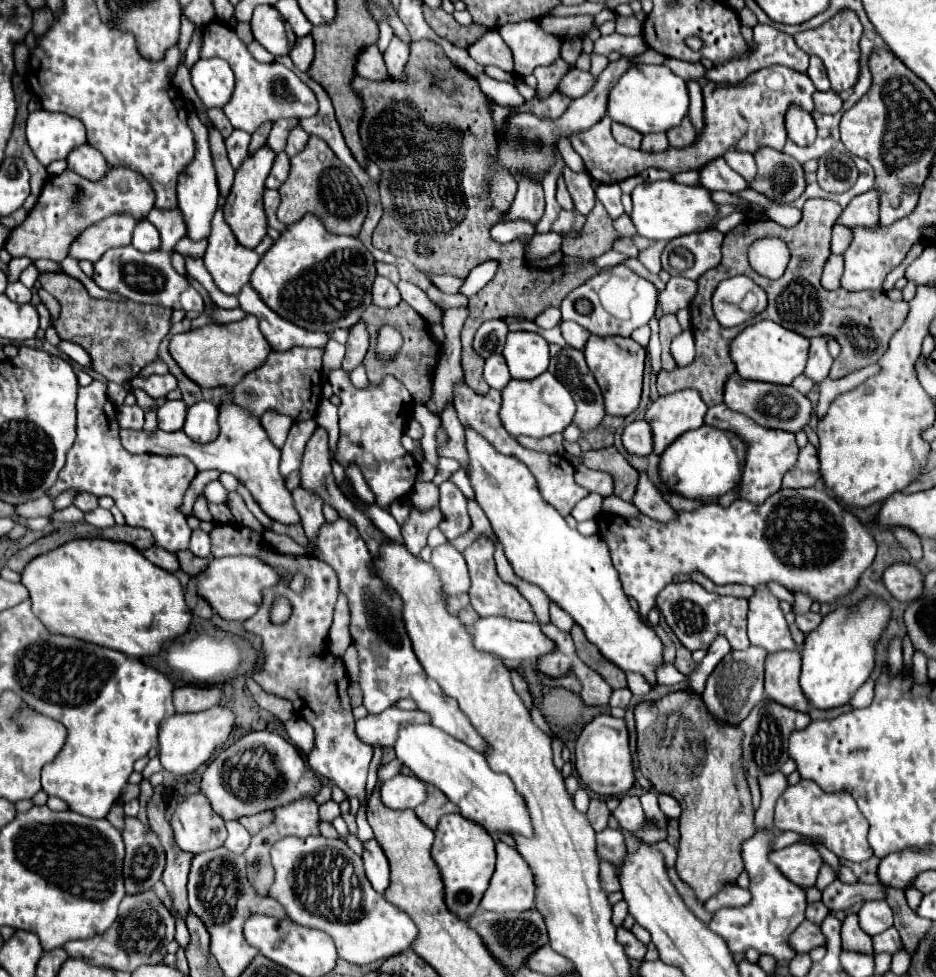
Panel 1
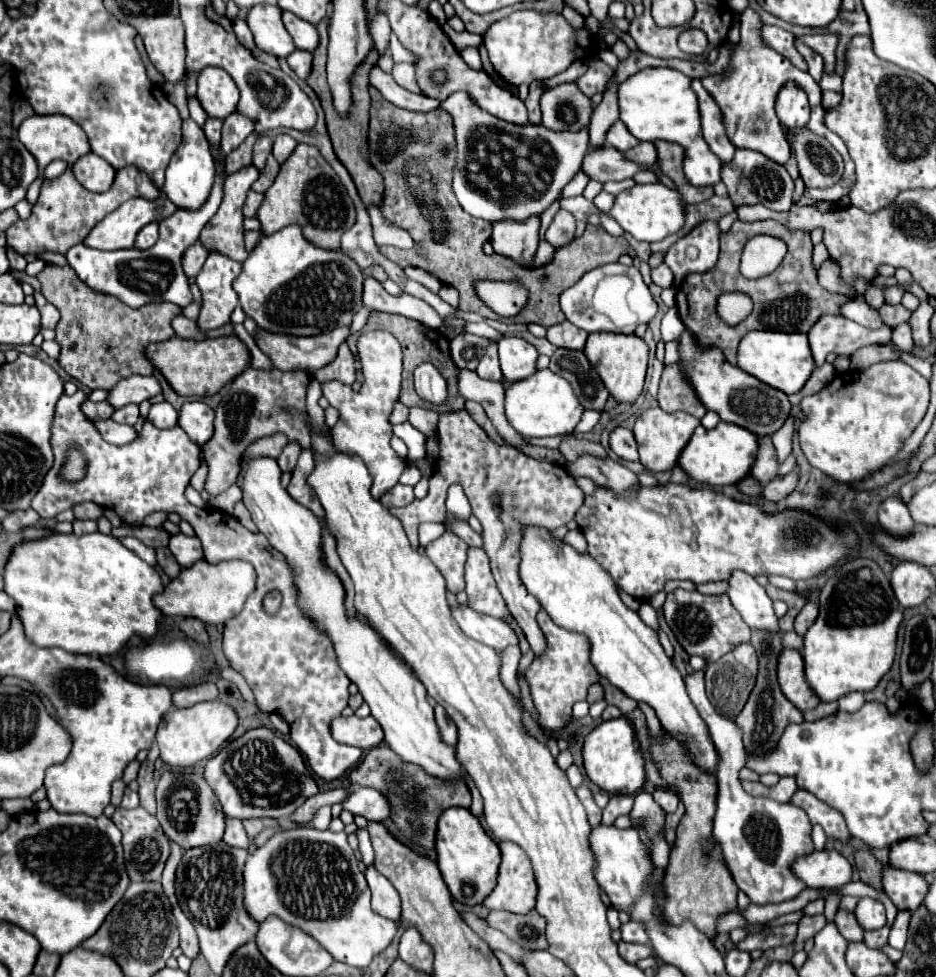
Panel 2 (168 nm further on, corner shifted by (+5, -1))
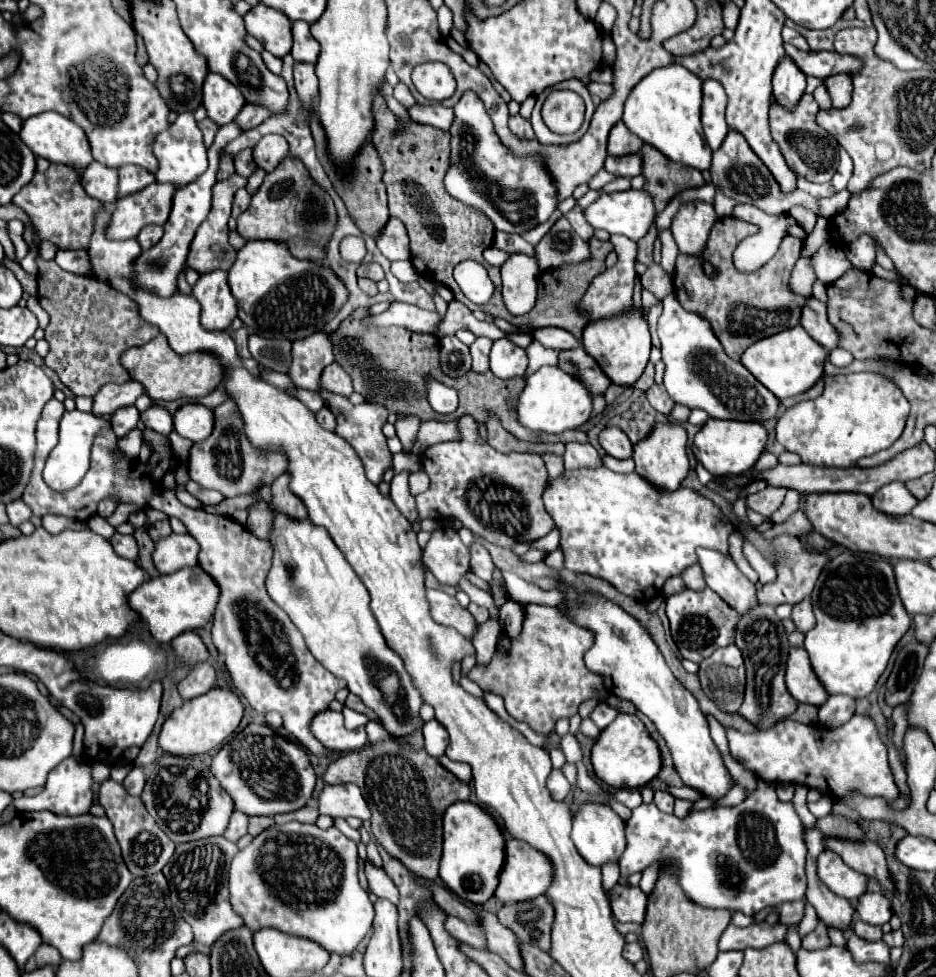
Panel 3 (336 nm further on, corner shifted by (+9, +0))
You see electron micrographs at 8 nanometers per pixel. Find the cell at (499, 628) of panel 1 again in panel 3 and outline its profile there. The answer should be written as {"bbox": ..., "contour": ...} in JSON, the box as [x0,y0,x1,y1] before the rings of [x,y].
{"bbox":[426,590,478,640],"contour":[[[426,590],[426,596],[430,602],[432,618],[438,624],[454,626],[462,636],[466,636],[470,640],[478,634],[478,622],[466,608],[462,608],[458,604],[458,600],[454,596],[448,596],[440,590]]]}

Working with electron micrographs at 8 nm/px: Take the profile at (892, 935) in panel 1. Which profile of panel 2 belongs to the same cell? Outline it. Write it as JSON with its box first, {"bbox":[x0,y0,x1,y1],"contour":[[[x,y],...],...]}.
{"bbox":[864,927,888,949],"contour":[[[882,927],[882,929],[876,929],[876,931],[866,931],[864,933],[864,943],[874,947],[874,949],[882,949],[886,943],[888,943],[888,927]]]}

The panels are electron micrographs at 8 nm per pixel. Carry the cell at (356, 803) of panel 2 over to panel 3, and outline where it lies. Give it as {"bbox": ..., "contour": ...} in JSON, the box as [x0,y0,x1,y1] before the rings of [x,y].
{"bbox":[318,784,370,820],"contour":[[[356,784],[326,786],[318,798],[318,804],[320,814],[328,814],[332,818],[356,816],[360,820],[370,820],[370,808]]]}

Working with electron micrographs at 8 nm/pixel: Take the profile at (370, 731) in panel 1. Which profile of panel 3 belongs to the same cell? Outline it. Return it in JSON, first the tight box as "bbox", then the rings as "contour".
{"bbox":[310,710,368,752],"contour":[[[334,710],[320,712],[314,718],[310,730],[324,746],[334,748],[338,752],[352,752],[352,750],[364,748],[368,742],[364,726],[360,726],[356,730],[348,730],[344,726],[342,712],[334,712]]]}

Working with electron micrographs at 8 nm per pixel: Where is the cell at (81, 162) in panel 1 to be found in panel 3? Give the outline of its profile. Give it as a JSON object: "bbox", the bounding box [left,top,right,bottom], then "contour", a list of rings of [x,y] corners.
{"bbox":[80,162,118,204],"contour":[[[92,162],[80,180],[82,188],[96,200],[112,204],[118,198],[118,172],[104,164]]]}

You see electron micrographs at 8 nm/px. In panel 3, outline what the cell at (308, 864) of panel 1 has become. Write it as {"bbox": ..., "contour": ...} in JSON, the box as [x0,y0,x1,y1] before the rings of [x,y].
{"bbox":[230,822,374,956],"contour":[[[288,822],[284,826],[270,826],[268,830],[264,830],[258,838],[254,838],[254,842],[250,846],[246,846],[244,850],[240,850],[234,860],[232,860],[232,866],[230,866],[230,904],[234,908],[236,914],[240,914],[244,918],[244,924],[250,928],[250,930],[260,930],[260,928],[278,928],[286,934],[294,934],[294,936],[302,936],[302,938],[308,938],[308,940],[316,940],[316,944],[320,944],[322,948],[326,948],[328,952],[332,954],[340,954],[340,956],[350,956],[356,946],[366,938],[366,934],[370,932],[372,928],[372,920],[374,920],[374,906],[368,898],[368,894],[360,888],[360,882],[358,882],[358,852],[356,852],[356,842],[346,838],[338,828],[328,828],[328,830],[322,830],[318,828],[316,824],[302,824],[302,822]]]}

